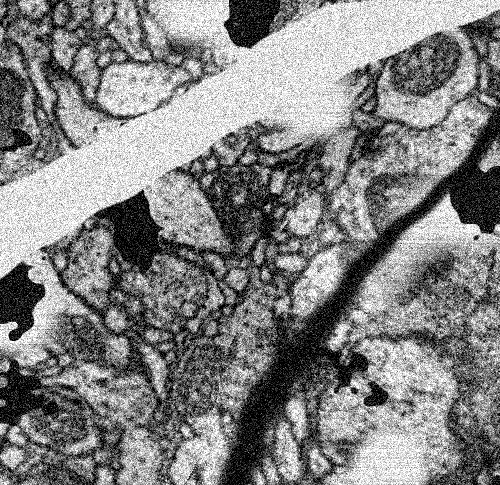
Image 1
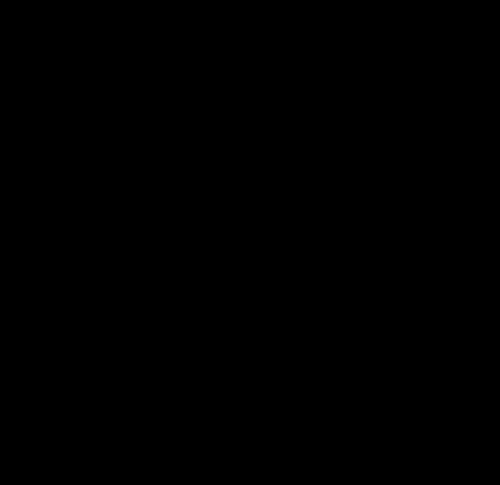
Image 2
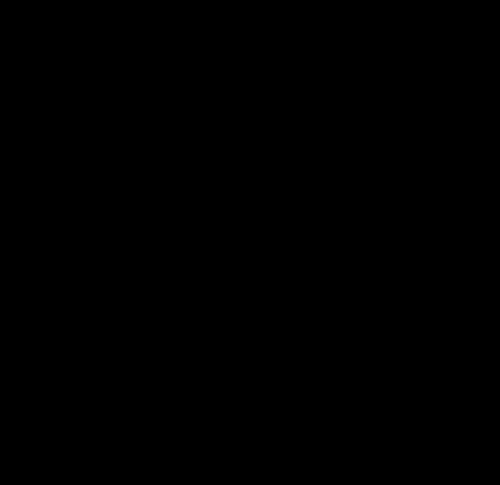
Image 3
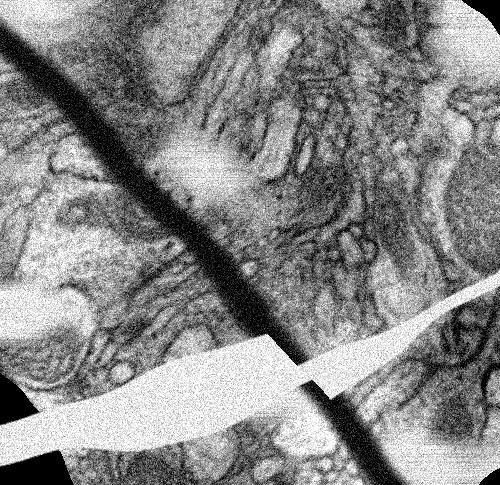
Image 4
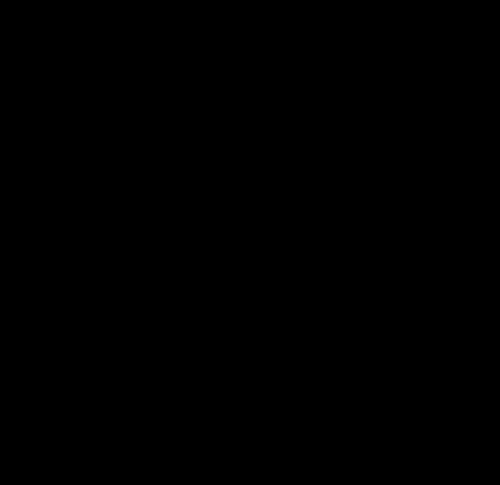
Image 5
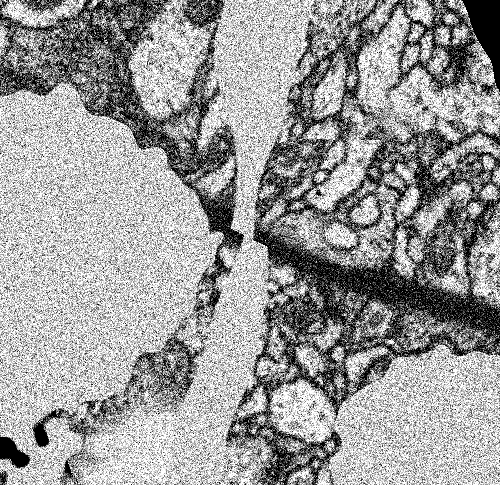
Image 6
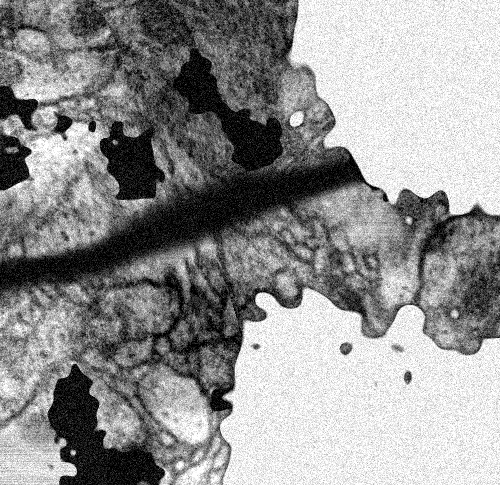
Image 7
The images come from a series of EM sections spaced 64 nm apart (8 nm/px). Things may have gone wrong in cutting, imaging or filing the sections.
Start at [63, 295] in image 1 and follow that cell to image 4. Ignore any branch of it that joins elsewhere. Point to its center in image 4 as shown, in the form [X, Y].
[407, 289]

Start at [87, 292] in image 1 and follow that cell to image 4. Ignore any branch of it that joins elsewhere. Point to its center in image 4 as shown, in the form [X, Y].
[403, 382]

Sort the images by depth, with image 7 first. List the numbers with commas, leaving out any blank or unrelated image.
7, 6, 4, 1

